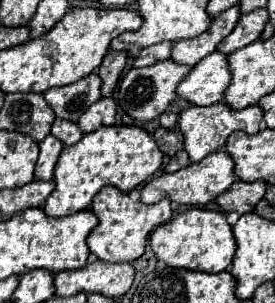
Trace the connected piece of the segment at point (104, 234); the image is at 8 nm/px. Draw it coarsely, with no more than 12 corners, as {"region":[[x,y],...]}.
{"region":[[103,188],[87,246],[101,262],[137,260],[149,232],[173,216],[169,200],[147,206]]}

